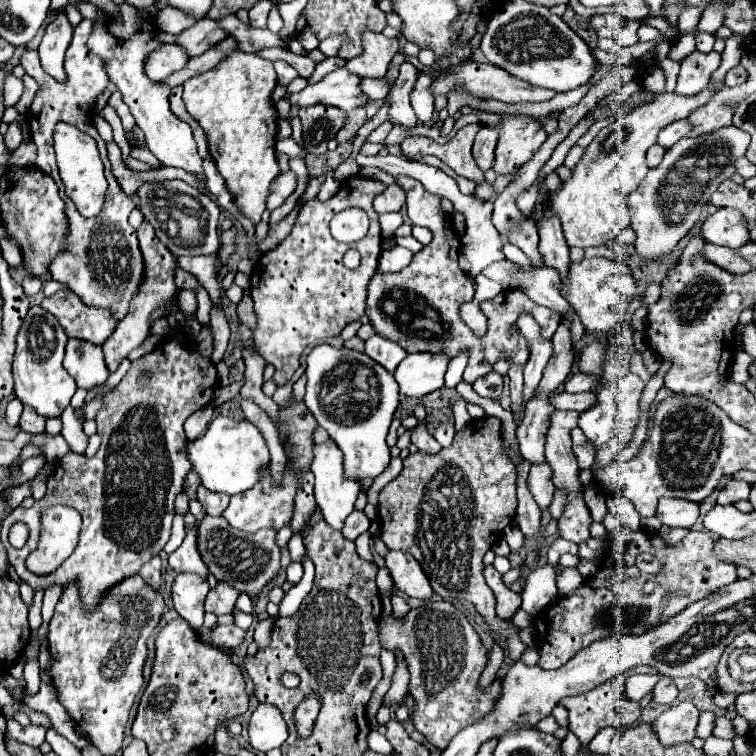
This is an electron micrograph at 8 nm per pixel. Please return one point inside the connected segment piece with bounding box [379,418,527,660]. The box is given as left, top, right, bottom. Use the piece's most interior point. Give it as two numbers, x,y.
447,510

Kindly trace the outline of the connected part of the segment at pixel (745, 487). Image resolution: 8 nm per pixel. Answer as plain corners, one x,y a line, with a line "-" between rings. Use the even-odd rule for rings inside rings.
729,480
727,486
717,494
719,504
735,504
749,498
749,484
743,480

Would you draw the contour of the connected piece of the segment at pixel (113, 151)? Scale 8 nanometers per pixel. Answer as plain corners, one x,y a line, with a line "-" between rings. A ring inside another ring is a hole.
109,142
107,150
109,150
109,160
111,160
111,166
113,166
113,174
115,174
117,182
121,184
121,188
125,190
125,194
131,196
141,184
149,182
147,172
135,172
135,170
125,166
121,150
119,150
119,146
115,142

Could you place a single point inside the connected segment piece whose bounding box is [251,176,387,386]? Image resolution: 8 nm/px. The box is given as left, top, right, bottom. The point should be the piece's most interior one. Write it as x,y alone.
302,293

